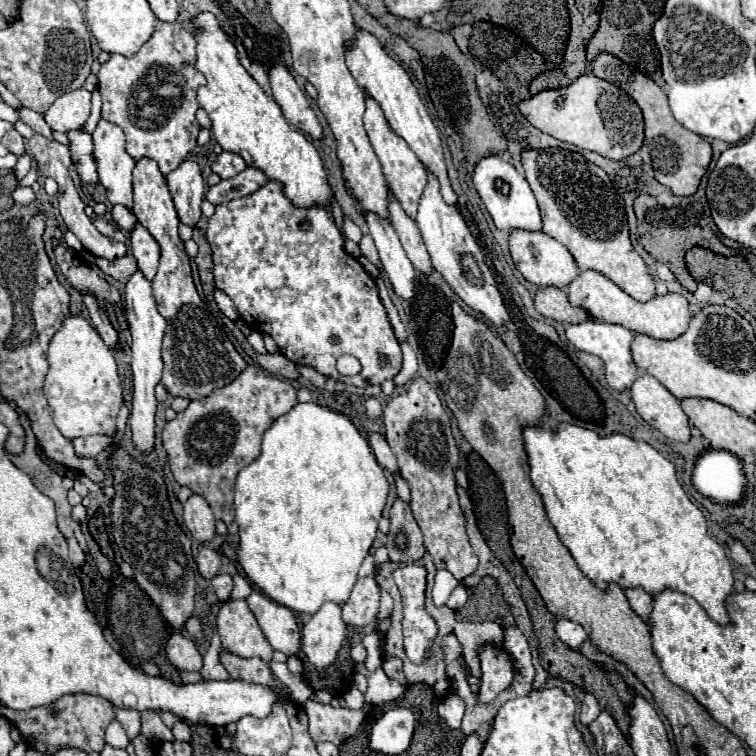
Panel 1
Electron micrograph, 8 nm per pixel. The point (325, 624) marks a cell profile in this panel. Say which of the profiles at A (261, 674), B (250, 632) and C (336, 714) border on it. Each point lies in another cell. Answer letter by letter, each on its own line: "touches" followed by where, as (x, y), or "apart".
A: apart
B: apart
C: apart

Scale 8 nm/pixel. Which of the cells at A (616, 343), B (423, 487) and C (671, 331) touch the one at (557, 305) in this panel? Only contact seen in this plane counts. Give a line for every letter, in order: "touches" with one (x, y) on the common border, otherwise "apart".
A: touches (578, 323)
B: apart
C: touches (574, 305)

